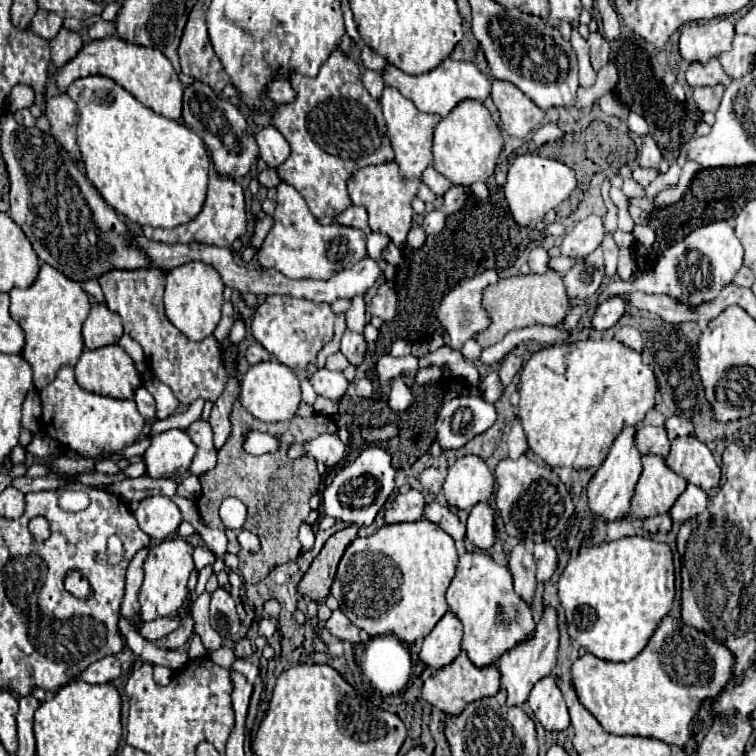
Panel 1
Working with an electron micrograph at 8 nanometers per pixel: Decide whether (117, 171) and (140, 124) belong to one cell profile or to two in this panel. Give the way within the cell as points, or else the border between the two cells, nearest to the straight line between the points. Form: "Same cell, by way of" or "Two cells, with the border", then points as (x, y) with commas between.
Same cell, by way of (140, 144)

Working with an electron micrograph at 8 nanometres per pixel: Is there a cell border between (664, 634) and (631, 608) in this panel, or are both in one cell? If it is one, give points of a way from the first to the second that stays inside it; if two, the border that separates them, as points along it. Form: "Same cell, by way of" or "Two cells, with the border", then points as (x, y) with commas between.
Two cells, with the border (582, 652), (593, 654), (596, 658), (610, 662), (629, 662), (644, 650), (648, 640), (654, 634), (654, 630), (660, 625), (662, 618), (668, 615)

